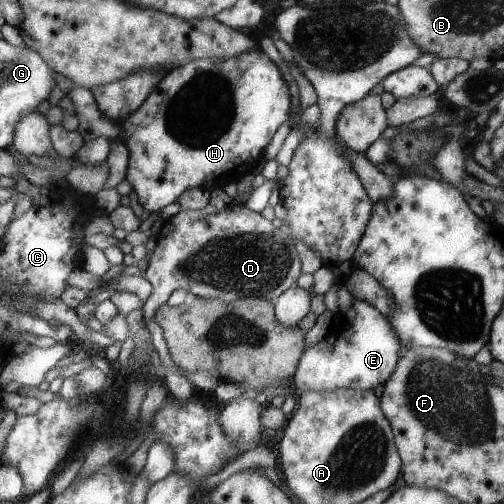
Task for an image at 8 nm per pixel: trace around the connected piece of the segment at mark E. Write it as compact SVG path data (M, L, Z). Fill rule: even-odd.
M353 296L352 306L346 312L334 314L333 324L326 338L306 348L291 380L292 386L302 392L340 388L374 391L376 386L386 384L394 374L402 353L402 344L388 318L367 301Z

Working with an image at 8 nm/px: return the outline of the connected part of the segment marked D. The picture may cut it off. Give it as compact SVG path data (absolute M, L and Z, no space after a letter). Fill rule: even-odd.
M208 203L203 209L182 209L164 222L156 237L156 247L151 254L149 266L142 274L150 284L152 292L147 296L142 310L145 326L151 332L151 340L164 366L175 369L168 350L168 342L163 327L157 320L157 309L166 303L168 297L178 288L184 288L189 296L216 299L232 303L244 297L260 297L275 301L287 288L294 286L301 273L301 260L295 238L288 226L276 228L262 213L249 209L243 203L229 203L217 208Z

